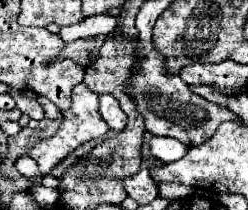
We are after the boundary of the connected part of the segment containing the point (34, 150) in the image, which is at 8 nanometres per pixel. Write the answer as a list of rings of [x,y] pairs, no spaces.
[[[83,82],[77,84],[73,88],[73,94],[71,94],[71,106],[67,110],[61,110],[61,126],[59,130],[55,132],[55,136],[51,138],[45,138],[45,140],[39,140],[35,146],[31,146],[27,150],[27,154],[39,164],[41,172],[47,174],[49,170],[55,168],[55,164],[59,160],[63,160],[65,154],[69,154],[71,150],[75,150],[79,144],[83,142],[89,142],[89,140],[97,140],[97,138],[103,138],[107,136],[109,132],[109,126],[105,122],[101,122],[101,116],[97,116],[97,94],[93,90],[89,90]]]

